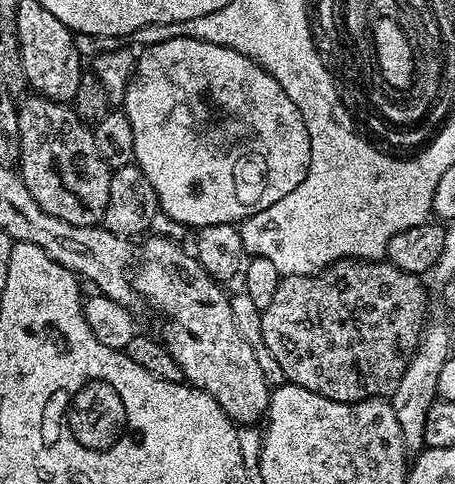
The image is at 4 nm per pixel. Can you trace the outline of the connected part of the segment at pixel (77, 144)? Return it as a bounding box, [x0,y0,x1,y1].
[18,96,112,226]

